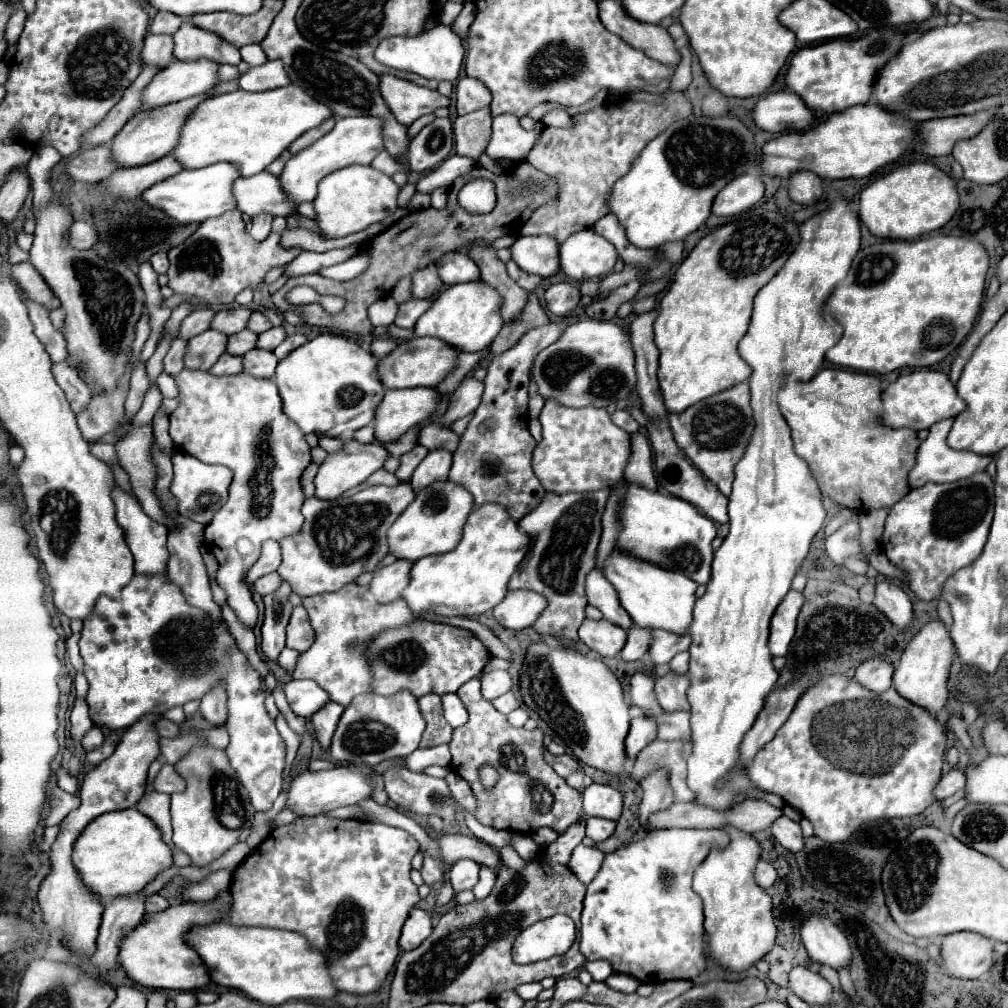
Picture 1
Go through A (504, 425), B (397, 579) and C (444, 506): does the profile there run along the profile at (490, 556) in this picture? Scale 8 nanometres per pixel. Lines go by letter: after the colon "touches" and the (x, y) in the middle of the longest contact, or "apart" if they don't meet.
A: touches (499, 504)
B: touches (409, 579)
C: touches (455, 545)

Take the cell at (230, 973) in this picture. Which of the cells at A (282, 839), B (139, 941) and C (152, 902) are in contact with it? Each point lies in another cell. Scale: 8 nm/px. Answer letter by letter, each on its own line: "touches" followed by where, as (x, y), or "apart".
A: touches (299, 934)
B: touches (194, 950)
C: apart

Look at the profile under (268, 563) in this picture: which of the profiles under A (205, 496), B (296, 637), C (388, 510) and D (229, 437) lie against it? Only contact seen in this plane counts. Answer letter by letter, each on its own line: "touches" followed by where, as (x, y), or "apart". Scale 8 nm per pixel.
A: apart
B: apart
C: touches (280, 555)
D: touches (258, 558)

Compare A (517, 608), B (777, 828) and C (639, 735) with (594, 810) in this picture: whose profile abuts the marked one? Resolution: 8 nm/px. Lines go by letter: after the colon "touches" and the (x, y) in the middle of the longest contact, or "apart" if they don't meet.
A: apart
B: apart
C: apart

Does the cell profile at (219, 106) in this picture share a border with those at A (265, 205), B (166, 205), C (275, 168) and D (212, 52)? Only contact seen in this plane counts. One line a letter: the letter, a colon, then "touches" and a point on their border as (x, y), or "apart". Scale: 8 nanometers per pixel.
A: touches (252, 174)
B: touches (213, 163)
C: touches (277, 157)
D: apart

